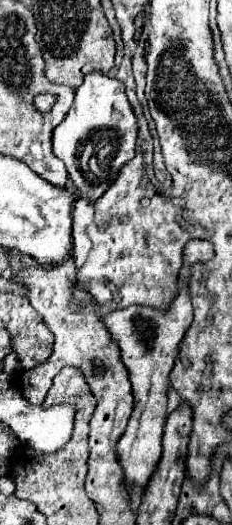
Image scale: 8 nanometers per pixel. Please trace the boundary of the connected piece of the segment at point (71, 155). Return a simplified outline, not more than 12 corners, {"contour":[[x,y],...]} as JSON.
{"contour":[[85,75],[53,131],[77,195],[95,203],[135,155],[125,85]]}

